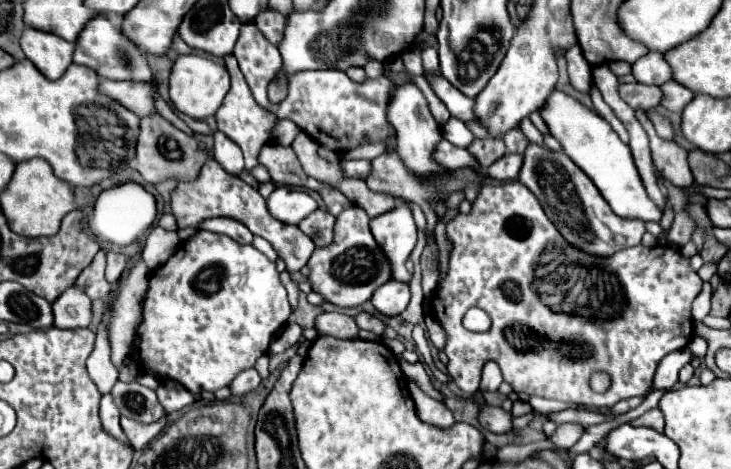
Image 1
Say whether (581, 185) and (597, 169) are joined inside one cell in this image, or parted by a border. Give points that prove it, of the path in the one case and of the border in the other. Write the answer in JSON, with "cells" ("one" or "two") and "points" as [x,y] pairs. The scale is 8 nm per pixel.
{"cells":"two","points":[[564,153],[593,181],[593,184],[599,189],[601,196],[605,198],[611,210],[617,216],[626,219],[639,219],[645,223]]}

